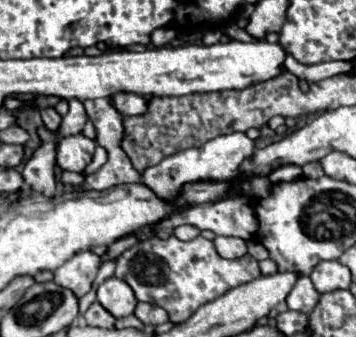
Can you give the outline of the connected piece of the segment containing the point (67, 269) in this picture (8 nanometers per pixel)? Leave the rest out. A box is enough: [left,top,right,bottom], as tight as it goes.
[54,252,100,298]

